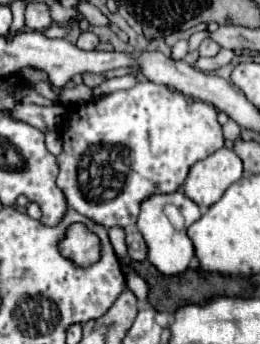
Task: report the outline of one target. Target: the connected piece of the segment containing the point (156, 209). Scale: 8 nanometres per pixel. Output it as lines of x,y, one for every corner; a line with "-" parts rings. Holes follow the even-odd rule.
175,192
175,194
159,194
159,196
151,196
149,200
145,200
141,204
141,214
139,214
139,220
137,220
137,228
139,232
143,234
145,242
147,242
147,258
149,262
163,274
167,276
173,276
173,274
181,274
185,270
189,269
190,263
193,260
193,244
191,240
187,238
187,228
197,220
201,218
201,210
199,206
189,200
183,192
-
169,206
175,206
183,218
181,226
175,226
173,220
167,216
167,208

